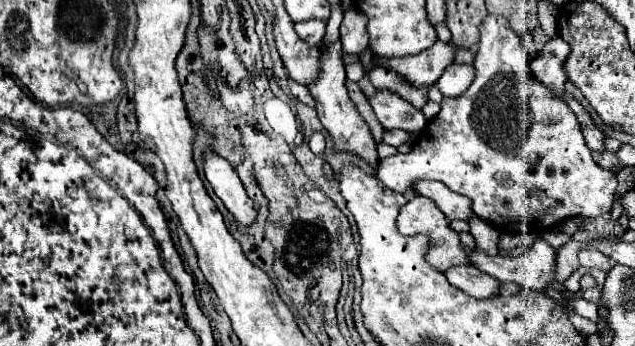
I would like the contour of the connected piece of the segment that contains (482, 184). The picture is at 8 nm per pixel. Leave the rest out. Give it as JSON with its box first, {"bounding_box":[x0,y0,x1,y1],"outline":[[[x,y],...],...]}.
{"bounding_box":[380,16,616,232],"outline":[[[488,16],[480,26],[474,82],[464,94],[440,102],[442,110],[426,124],[428,140],[420,140],[418,136],[412,152],[380,160],[380,182],[398,194],[410,194],[418,180],[438,180],[450,190],[468,196],[474,214],[500,232],[544,232],[568,218],[596,218],[606,214],[614,204],[616,176],[592,160],[592,152],[582,138],[574,112],[532,76],[530,61],[526,46],[510,28],[508,20]]]}

